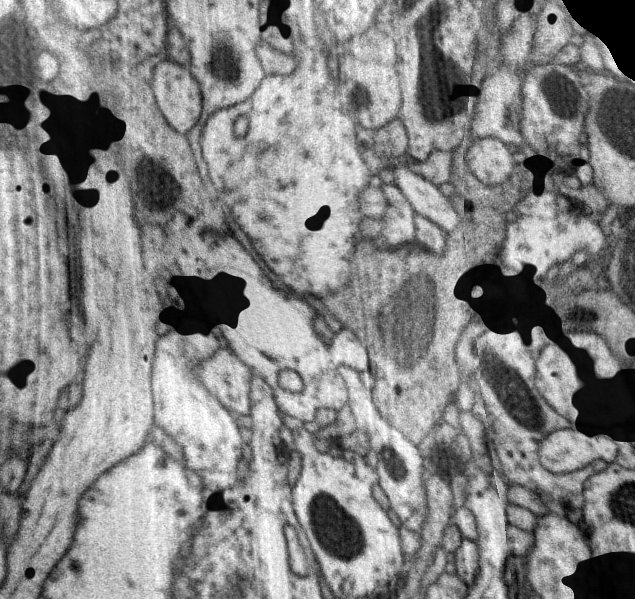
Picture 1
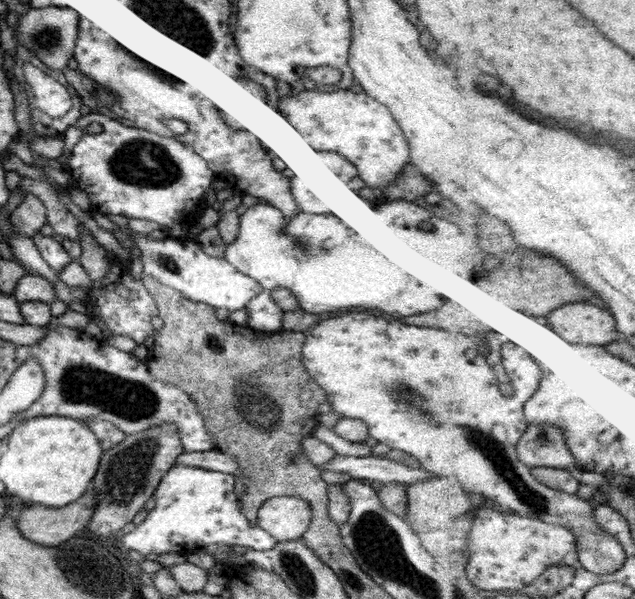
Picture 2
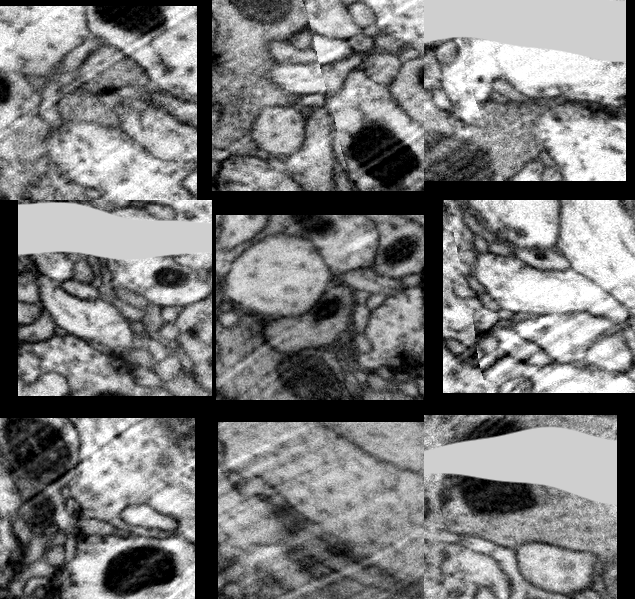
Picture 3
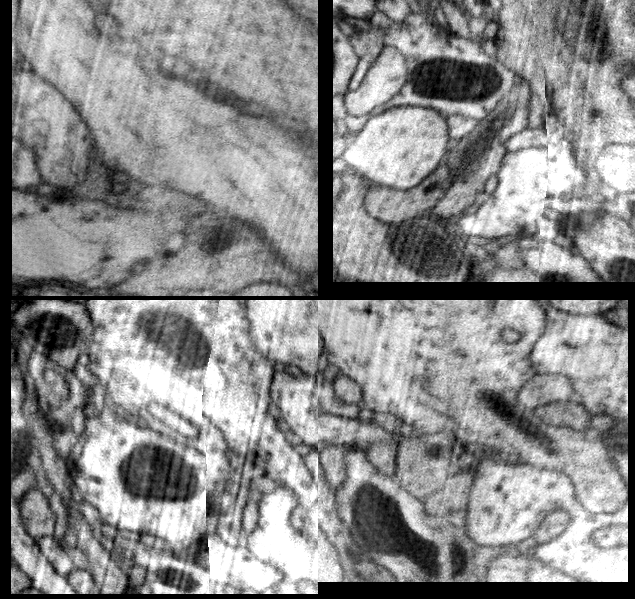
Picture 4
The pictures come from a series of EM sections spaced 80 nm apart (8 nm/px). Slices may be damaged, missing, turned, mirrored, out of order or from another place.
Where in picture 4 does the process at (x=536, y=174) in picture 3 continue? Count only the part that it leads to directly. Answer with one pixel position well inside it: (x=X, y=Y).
(x=318, y=387)

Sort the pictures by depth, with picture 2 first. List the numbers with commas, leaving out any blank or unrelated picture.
2, 4, 1, 3

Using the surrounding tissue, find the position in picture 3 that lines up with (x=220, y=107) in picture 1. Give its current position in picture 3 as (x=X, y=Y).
(x=516, y=594)

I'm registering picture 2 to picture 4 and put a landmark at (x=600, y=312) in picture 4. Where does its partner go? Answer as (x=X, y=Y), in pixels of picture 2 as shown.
(x=602, y=345)

